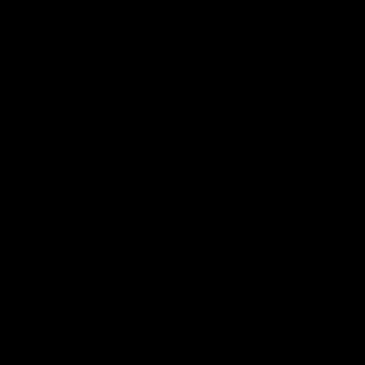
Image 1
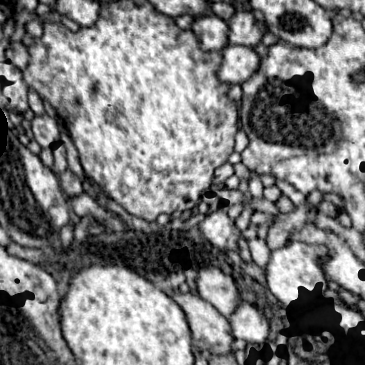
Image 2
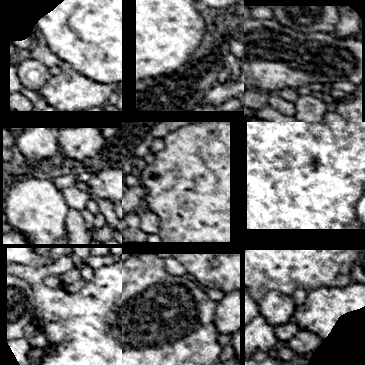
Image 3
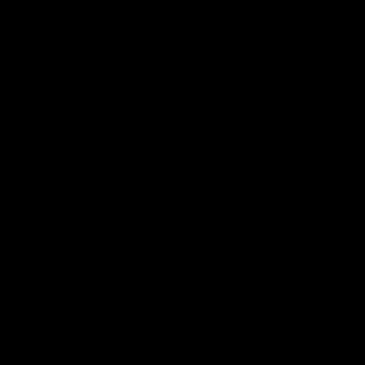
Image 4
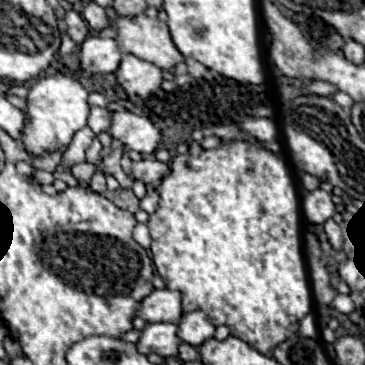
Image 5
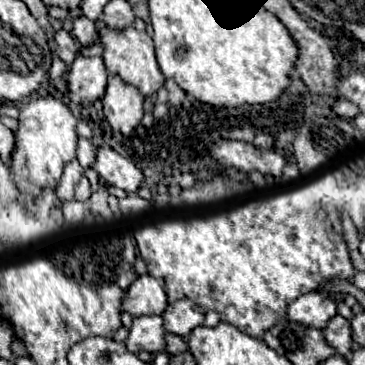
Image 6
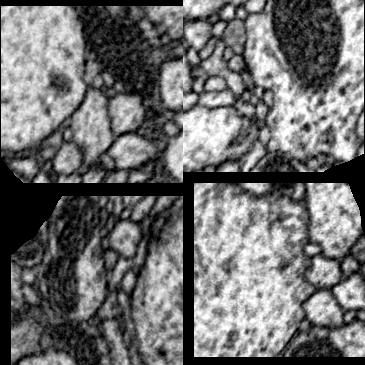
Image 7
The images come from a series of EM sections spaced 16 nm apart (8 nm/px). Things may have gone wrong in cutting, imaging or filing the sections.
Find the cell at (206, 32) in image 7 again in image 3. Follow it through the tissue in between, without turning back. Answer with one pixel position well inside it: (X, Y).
(130, 202)

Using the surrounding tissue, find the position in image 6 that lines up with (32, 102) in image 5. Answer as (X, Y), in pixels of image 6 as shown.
(24, 123)

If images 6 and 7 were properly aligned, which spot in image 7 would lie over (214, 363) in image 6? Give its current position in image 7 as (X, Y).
(348, 225)

